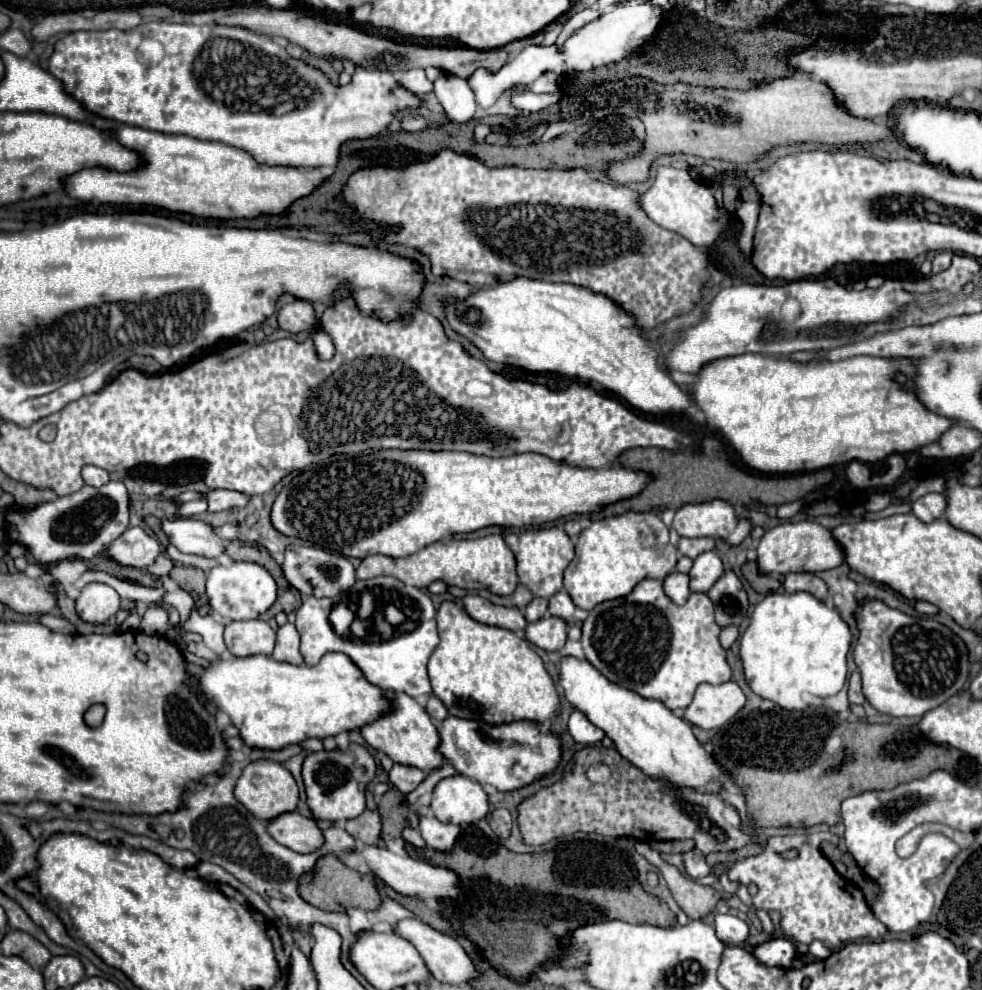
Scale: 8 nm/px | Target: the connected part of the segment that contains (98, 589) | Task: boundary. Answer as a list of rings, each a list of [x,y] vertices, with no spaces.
[[[87,584],[77,598],[77,614],[89,624],[101,624],[119,612],[121,598],[107,584]]]

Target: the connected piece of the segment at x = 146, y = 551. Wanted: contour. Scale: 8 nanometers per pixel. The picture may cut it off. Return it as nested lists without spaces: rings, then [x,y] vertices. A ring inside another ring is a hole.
[[[133,526],[115,538],[103,554],[121,566],[147,568],[159,556],[159,542],[143,528]]]

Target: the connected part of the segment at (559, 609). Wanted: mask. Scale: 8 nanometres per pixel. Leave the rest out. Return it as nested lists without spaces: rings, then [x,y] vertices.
[[[563,590],[549,598],[549,614],[551,614],[551,616],[559,616],[559,618],[563,618],[565,622],[571,622],[571,620],[573,620],[575,608],[577,608],[577,606],[571,602],[571,598],[569,598]]]

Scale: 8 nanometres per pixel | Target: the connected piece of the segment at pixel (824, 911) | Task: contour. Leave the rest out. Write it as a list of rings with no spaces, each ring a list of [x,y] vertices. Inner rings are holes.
[[[825,832],[791,836],[785,844],[773,844],[773,858],[767,858],[765,848],[765,852],[755,860],[735,864],[729,878],[735,882],[755,882],[759,892],[753,896],[753,906],[757,910],[779,912],[781,932],[793,942],[811,944],[813,940],[821,940],[827,948],[835,950],[857,938],[881,940],[889,928],[873,916],[863,892],[855,884],[847,884],[847,880],[841,878],[831,862],[821,854],[821,842],[825,840],[833,840],[833,836]],[[789,848],[797,850],[797,856],[779,858],[781,852]]]

